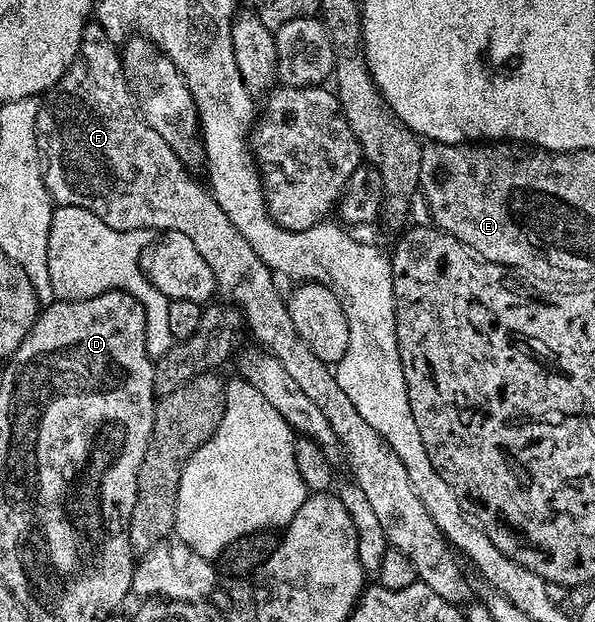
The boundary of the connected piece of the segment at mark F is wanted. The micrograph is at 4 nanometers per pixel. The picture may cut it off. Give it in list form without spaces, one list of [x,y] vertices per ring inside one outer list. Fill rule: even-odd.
[[[89,22],[83,27],[79,55],[71,63],[69,70],[65,70],[63,77],[38,101],[35,110],[35,147],[41,157],[43,181],[56,205],[81,206],[81,210],[97,214],[97,218],[101,218],[105,226],[113,226],[113,230],[149,228],[160,233],[180,232],[191,239],[193,246],[197,246],[197,254],[201,254],[209,270],[213,270],[218,295],[243,313],[246,327],[255,335],[254,343],[263,351],[273,354],[277,362],[285,366],[297,386],[301,386],[303,393],[317,405],[321,414],[325,414],[329,426],[333,426],[333,434],[337,434],[342,455],[345,460],[347,456],[347,464],[355,475],[352,476],[353,482],[361,486],[361,490],[365,490],[365,498],[377,513],[388,545],[401,550],[401,554],[405,554],[405,558],[413,562],[418,583],[429,586],[433,594],[441,594],[441,598],[451,604],[463,606],[471,596],[471,584],[463,573],[464,565],[439,532],[437,522],[433,522],[433,518],[429,516],[429,510],[425,510],[425,502],[417,498],[417,490],[413,490],[413,482],[409,482],[405,466],[401,466],[401,460],[397,458],[397,454],[393,454],[385,438],[381,438],[381,434],[373,430],[373,426],[369,426],[369,422],[365,422],[361,414],[357,414],[357,406],[353,406],[353,402],[349,402],[346,397],[345,390],[337,386],[332,365],[321,362],[321,358],[317,358],[317,354],[309,350],[309,342],[305,342],[305,338],[297,334],[297,326],[293,326],[293,318],[289,318],[284,293],[279,293],[279,288],[275,285],[276,277],[271,269],[265,266],[265,262],[261,262],[261,258],[257,258],[257,254],[253,254],[253,246],[249,246],[249,242],[241,238],[241,230],[237,230],[237,226],[233,226],[233,222],[225,218],[225,210],[217,206],[210,191],[191,177],[194,175],[187,165],[180,162],[179,155],[167,145],[165,138],[161,138],[161,134],[157,134],[153,126],[143,121],[123,73],[120,49],[97,22]]]

